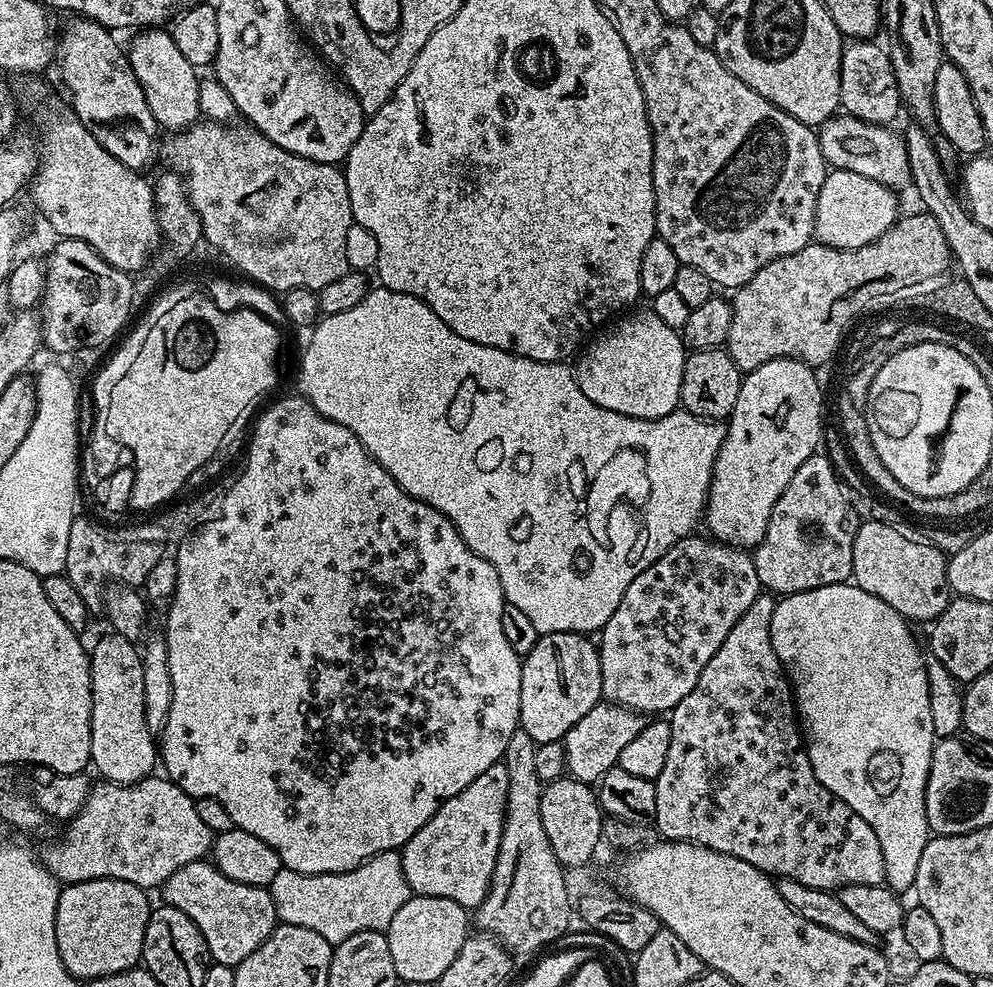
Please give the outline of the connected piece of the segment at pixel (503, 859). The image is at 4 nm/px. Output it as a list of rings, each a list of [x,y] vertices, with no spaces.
[[[517,730],[514,734],[510,734],[510,742],[506,742],[506,750],[504,751],[503,763],[506,766],[506,774],[508,775],[508,794],[506,796],[506,810],[504,811],[504,825],[502,826],[502,842],[498,846],[498,862],[494,866],[494,874],[492,875],[492,881],[490,882],[490,890],[486,894],[486,898],[480,903],[479,908],[474,912],[474,924],[481,932],[487,932],[488,935],[499,940],[509,953],[515,954],[517,957],[528,956],[531,952],[536,952],[539,948],[541,950],[547,949],[547,944],[552,944],[561,939],[565,933],[569,931],[572,916],[574,920],[574,904],[568,901],[568,884],[564,881],[566,876],[565,869],[561,868],[558,858],[554,858],[554,846],[550,846],[550,838],[546,838],[546,830],[542,826],[542,794],[544,793],[544,784],[538,778],[538,762],[534,758],[537,745],[534,742],[534,738],[530,738],[530,734],[526,734],[523,730]]]

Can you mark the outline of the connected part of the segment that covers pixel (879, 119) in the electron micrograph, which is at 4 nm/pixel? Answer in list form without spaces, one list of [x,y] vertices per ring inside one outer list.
[[[851,41],[844,48],[844,56],[840,60],[840,105],[849,116],[854,116],[871,124],[889,125],[893,123],[898,110],[901,111],[902,101],[897,87],[889,51],[876,44],[877,41]]]

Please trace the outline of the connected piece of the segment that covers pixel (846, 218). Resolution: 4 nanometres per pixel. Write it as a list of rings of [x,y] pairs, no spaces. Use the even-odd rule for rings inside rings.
[[[841,168],[829,171],[816,203],[815,239],[831,248],[857,248],[882,238],[898,219],[896,196],[893,189],[882,186],[882,182],[874,182],[874,178]]]

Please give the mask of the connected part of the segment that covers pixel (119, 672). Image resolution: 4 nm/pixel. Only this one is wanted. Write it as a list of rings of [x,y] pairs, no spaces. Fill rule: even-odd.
[[[107,634],[96,645],[91,645],[90,678],[92,679],[92,759],[91,767],[101,772],[110,784],[133,784],[153,775],[158,764],[158,744],[146,726],[146,714],[142,706],[142,662],[141,649],[125,636]]]

